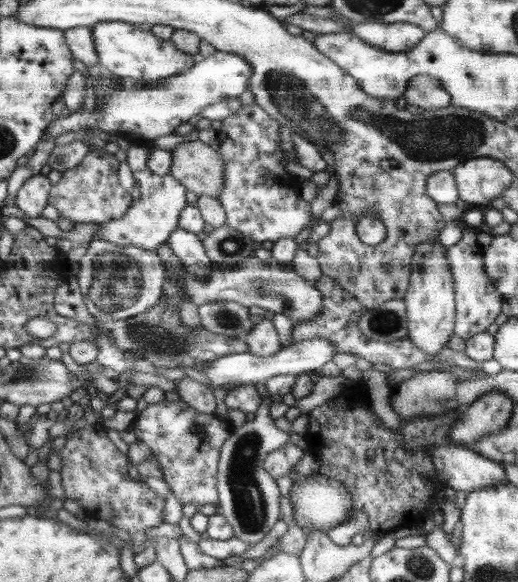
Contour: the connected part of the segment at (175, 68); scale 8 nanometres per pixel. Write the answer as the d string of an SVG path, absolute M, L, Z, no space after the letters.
M102 21L91 26L97 65L111 76L145 83L156 81L188 71L197 62L194 56L183 53L168 39L159 39L152 32L142 30L137 24L121 21Z

